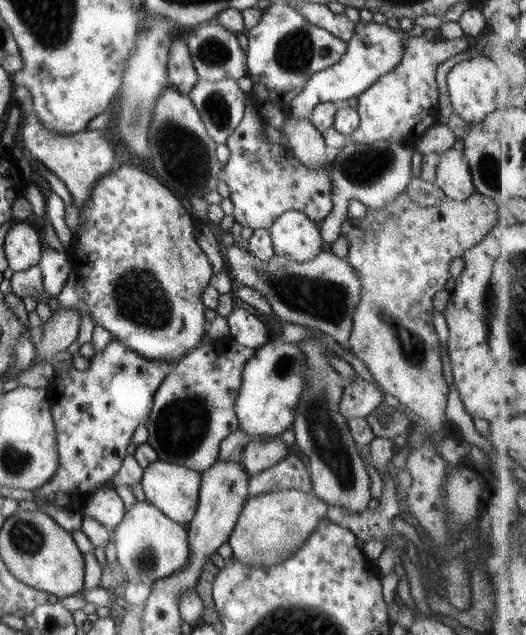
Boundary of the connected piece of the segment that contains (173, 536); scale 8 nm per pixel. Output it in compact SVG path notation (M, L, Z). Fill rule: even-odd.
M147 499L136 500L127 511L124 510L121 523L110 535L115 545L116 560L125 573L125 585L131 582L151 586L154 581L184 570L190 562L187 527L169 519Z

